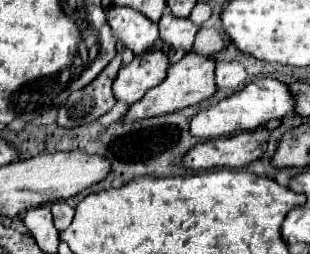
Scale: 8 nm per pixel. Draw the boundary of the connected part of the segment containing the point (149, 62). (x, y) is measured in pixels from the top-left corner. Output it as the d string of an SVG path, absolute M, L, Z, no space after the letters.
M150 50L138 54L128 66L122 66L114 80L116 100L124 100L128 104L138 102L150 88L158 86L168 72L168 52L166 50Z

